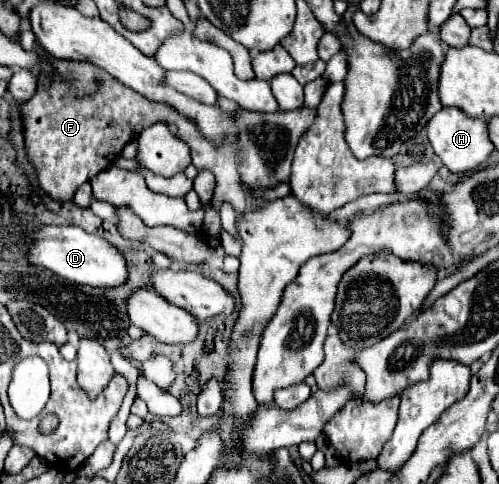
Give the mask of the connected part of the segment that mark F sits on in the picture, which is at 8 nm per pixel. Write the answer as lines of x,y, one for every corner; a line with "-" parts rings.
55,60
55,68
59,68
59,72
71,72
75,80
71,80
71,84
67,84
67,80
47,80
47,84
37,86
35,96
19,108
25,126
29,160
39,172
41,188
51,198
73,200
77,188
103,172
103,168
107,168
113,158
121,154
123,146
135,140
143,128
163,122
169,126
171,134
189,144
193,166
207,168
215,174
217,186
213,194
213,208
219,210
221,202
231,202
239,214
245,212
247,194
237,172
239,162
235,150
229,146
215,148
197,132
195,124
177,110
139,96
135,90
119,84
111,74
103,72
103,68
95,68
95,64

